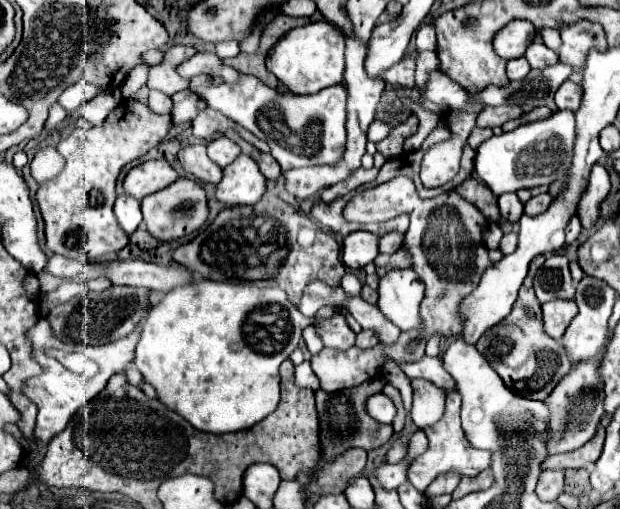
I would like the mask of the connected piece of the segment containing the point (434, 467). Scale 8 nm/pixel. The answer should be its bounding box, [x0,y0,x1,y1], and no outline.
[408,390,490,492]

